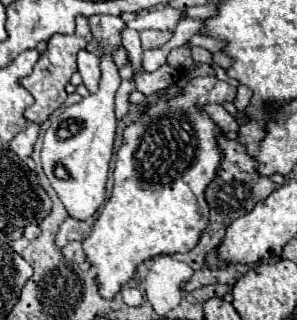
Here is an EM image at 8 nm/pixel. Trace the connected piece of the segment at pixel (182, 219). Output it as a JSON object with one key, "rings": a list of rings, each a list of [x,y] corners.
{"rings":[[[194,77],[184,87],[184,95],[158,99],[152,107],[146,105],[148,111],[140,117],[140,121],[126,127],[124,143],[116,155],[112,195],[100,211],[90,235],[82,241],[86,259],[96,269],[100,297],[114,299],[122,285],[126,285],[134,277],[140,263],[156,255],[188,253],[198,243],[198,235],[202,233],[202,227],[206,227],[208,219],[208,203],[204,199],[204,191],[210,179],[214,179],[218,163],[222,161],[222,151],[218,151],[216,145],[216,135],[220,133],[220,129],[210,121],[204,105],[222,105],[224,101],[234,101],[234,97],[236,87],[228,85],[226,81],[220,81],[218,77]]]}

